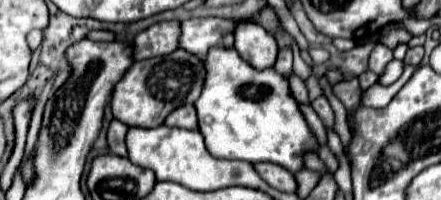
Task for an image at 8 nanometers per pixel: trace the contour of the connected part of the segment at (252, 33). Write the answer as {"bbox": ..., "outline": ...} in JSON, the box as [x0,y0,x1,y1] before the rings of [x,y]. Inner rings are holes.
{"bbox":[233,20,279,70],"outline":[[[241,20],[237,22],[233,36],[235,36],[233,48],[253,68],[265,70],[275,64],[279,48],[277,48],[275,38],[267,30],[263,30],[263,26],[251,20]]]}

